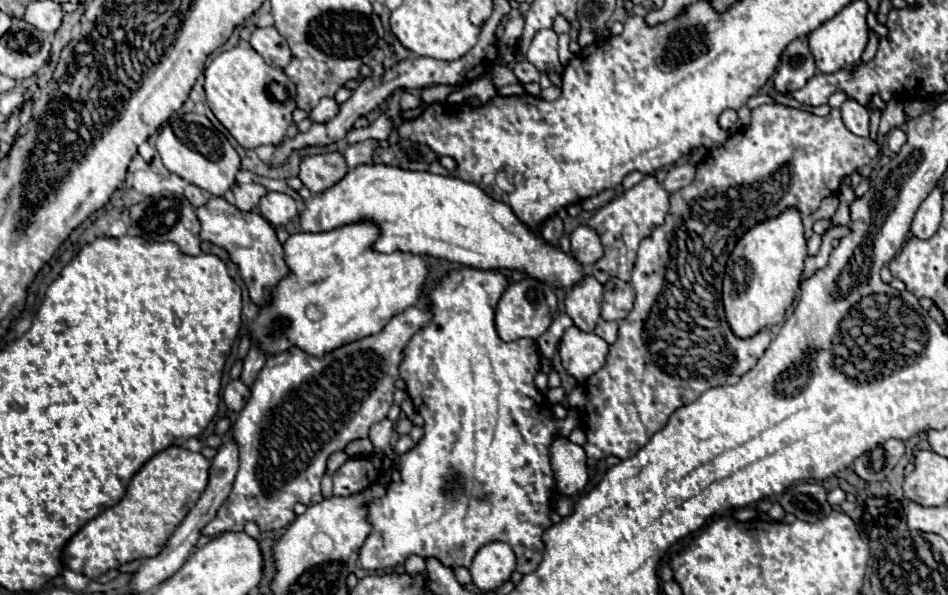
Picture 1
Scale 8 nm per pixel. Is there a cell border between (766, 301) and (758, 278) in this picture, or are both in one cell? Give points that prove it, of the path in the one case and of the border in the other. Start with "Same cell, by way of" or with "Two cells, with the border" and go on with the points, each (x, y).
Same cell, by way of (758, 292)

